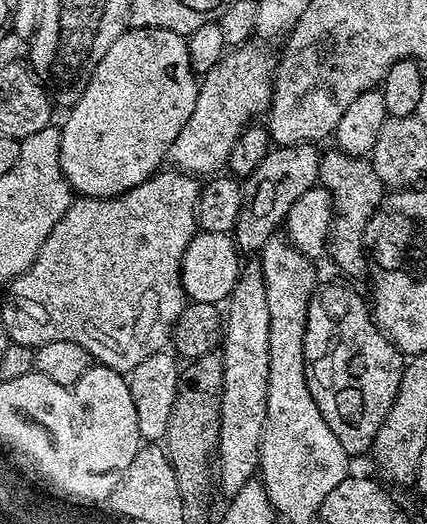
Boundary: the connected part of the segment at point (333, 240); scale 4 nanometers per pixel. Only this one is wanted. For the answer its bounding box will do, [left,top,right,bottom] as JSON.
[318,151,385,273]

